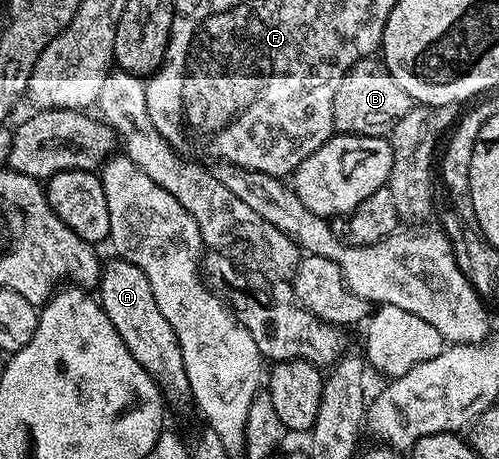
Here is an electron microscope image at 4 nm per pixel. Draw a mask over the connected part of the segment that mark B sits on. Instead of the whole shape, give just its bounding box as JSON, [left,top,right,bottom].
[333,57,411,138]

